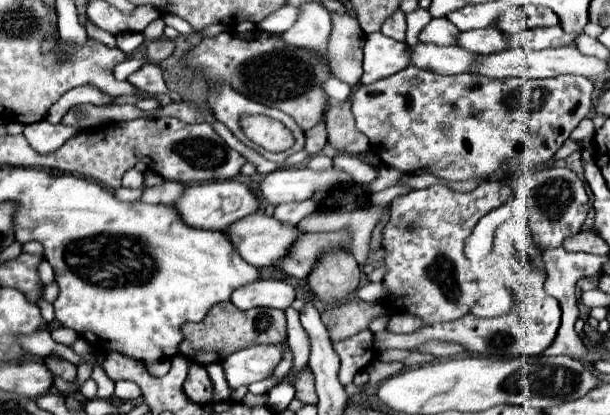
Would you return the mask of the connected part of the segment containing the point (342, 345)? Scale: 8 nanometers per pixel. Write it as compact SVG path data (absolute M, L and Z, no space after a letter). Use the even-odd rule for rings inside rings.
M361 330L359 334L353 334L351 338L333 342L333 348L337 350L341 358L341 368L339 368L339 382L343 386L351 384L353 376L369 366L375 356L375 344L373 344L373 332L371 330Z

